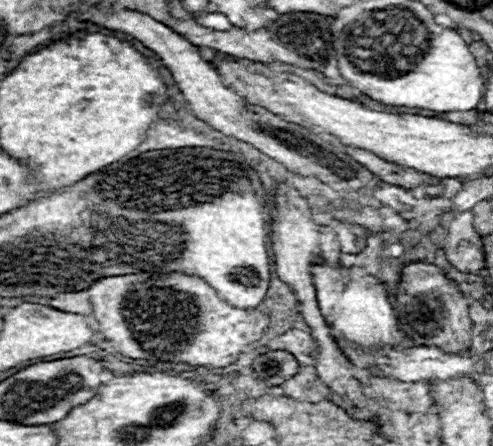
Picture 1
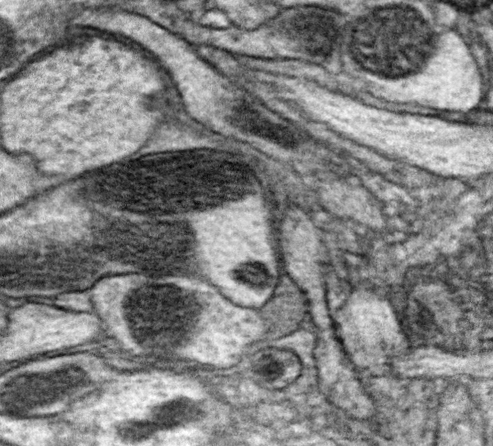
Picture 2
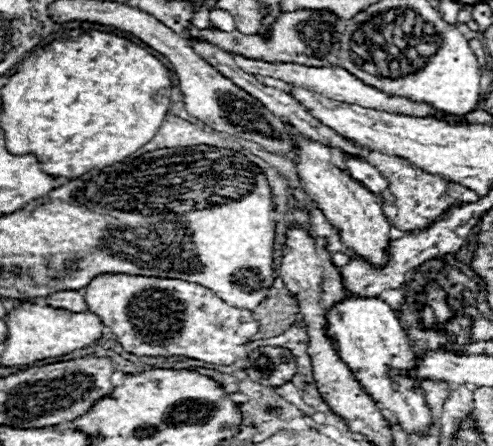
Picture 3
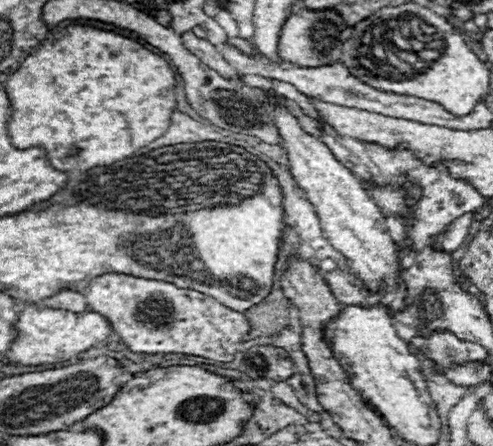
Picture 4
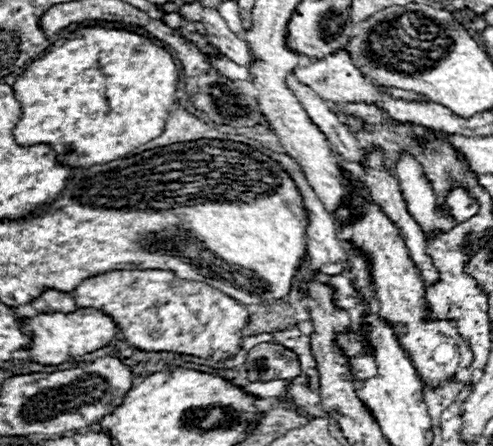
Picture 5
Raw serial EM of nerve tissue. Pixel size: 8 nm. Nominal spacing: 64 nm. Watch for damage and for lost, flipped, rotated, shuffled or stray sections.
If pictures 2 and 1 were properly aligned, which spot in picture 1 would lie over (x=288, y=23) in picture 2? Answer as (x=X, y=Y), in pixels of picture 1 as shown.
(x=285, y=28)

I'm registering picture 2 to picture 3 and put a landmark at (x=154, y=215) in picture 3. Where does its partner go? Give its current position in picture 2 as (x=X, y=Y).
(x=156, y=216)

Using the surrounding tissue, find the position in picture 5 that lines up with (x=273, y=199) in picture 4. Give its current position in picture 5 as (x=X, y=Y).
(x=280, y=196)

